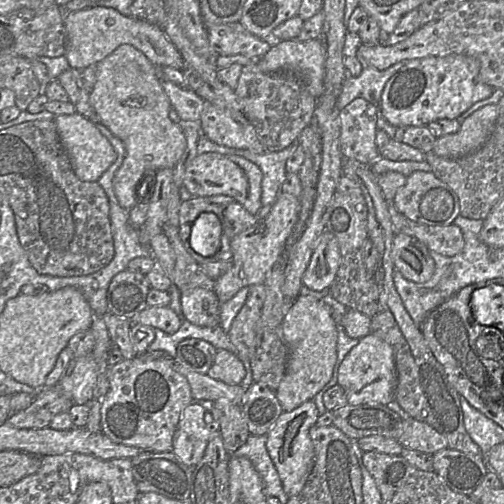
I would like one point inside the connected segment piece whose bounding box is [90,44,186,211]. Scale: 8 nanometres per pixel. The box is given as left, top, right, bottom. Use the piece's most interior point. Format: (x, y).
(127, 97)

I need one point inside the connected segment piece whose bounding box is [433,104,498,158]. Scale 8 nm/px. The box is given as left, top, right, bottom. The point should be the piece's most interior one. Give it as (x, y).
(474, 131)

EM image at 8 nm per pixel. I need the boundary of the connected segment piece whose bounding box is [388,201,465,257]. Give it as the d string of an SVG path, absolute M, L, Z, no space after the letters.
M392 202L388 203L391 222L395 234L406 234L417 238L430 251L453 257L462 252L465 242L463 232L455 224L431 226L408 219L400 213Z

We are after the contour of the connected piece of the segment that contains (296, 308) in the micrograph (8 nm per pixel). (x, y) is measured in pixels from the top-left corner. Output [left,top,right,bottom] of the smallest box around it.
[276,295,337,411]

